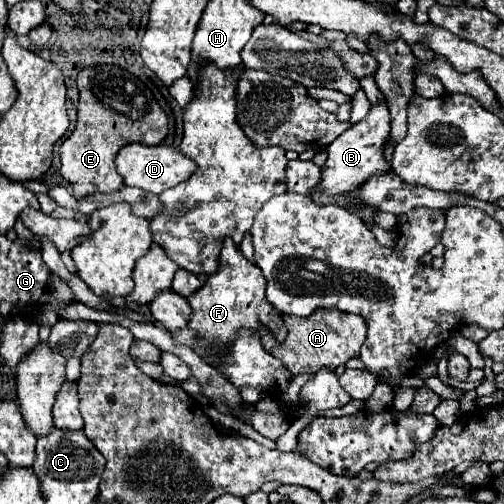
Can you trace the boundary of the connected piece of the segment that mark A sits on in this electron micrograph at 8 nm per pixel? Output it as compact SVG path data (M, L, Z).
M319 309L317 313L313 313L307 319L301 317L285 317L285 325L289 329L289 335L283 343L277 343L277 339L273 335L265 331L261 331L261 341L263 347L277 357L283 365L287 365L287 369L293 375L303 375L303 373L317 373L319 369L337 369L339 365L345 365L351 357L359 357L359 349L365 343L367 337L367 323L363 317L359 315L349 315L343 311L327 311L327 309Z

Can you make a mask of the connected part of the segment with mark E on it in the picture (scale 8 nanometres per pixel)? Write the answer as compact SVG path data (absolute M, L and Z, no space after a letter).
M97 65L91 69L83 69L77 77L79 87L79 109L77 109L77 127L73 135L63 141L59 149L61 157L61 175L73 187L73 197L83 199L93 193L111 193L123 187L119 173L115 171L115 157L121 147L129 143L143 143L143 145L159 145L167 135L167 115L157 105L151 91L131 73L123 73L119 67L113 65Z

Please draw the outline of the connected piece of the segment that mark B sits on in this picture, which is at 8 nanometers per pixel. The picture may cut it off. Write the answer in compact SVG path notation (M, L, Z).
M385 103L373 105L369 115L355 123L353 127L349 127L345 133L341 133L333 143L327 145L327 163L321 167L321 181L319 185L309 193L311 199L317 205L337 205L343 207L347 211L357 213L357 217L361 217L361 221L371 229L375 225L375 207L367 205L365 201L357 199L353 193L373 175L385 175L389 173L389 163L383 157L383 145L389 137L391 131L391 117L389 117L389 109Z

